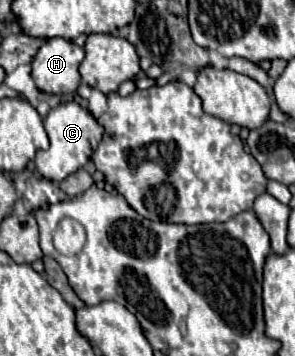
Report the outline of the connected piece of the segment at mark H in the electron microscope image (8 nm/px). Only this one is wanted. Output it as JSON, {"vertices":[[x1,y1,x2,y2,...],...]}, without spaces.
{"vertices":[[49,38,31,62,35,86,47,94,75,92,81,82,77,68,83,58,85,52,77,44,63,38]]}

